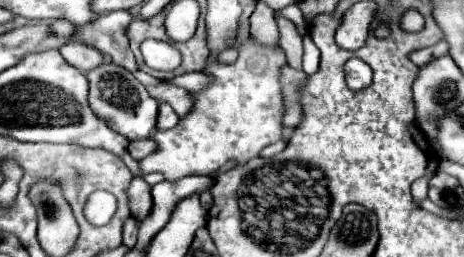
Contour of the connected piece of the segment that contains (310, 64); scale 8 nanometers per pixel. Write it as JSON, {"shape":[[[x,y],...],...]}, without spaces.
{"shape":[[[306,33],[303,37],[303,47],[304,47],[304,73],[308,75],[314,75],[320,67],[320,51],[318,47],[312,43],[310,35]]]}

